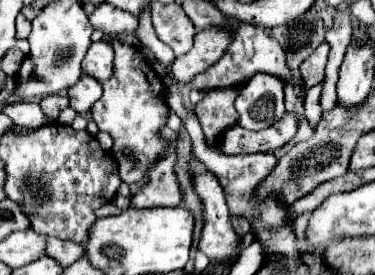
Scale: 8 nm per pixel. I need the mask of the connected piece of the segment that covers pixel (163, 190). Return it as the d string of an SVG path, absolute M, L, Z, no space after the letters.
M169 149L153 173L149 173L149 183L131 199L133 207L173 207L181 205L183 193L175 175L177 153Z

